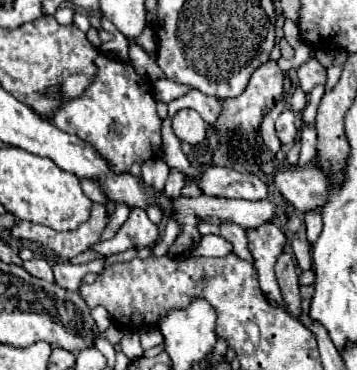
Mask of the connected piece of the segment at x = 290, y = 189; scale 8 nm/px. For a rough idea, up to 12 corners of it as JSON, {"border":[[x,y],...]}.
{"border":[[313,159],[275,175],[283,199],[301,213],[321,213],[327,179]]}

